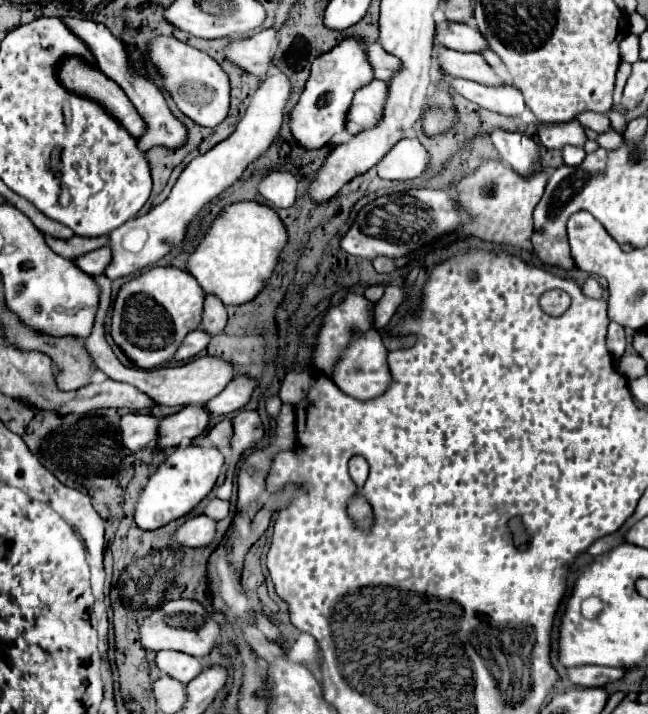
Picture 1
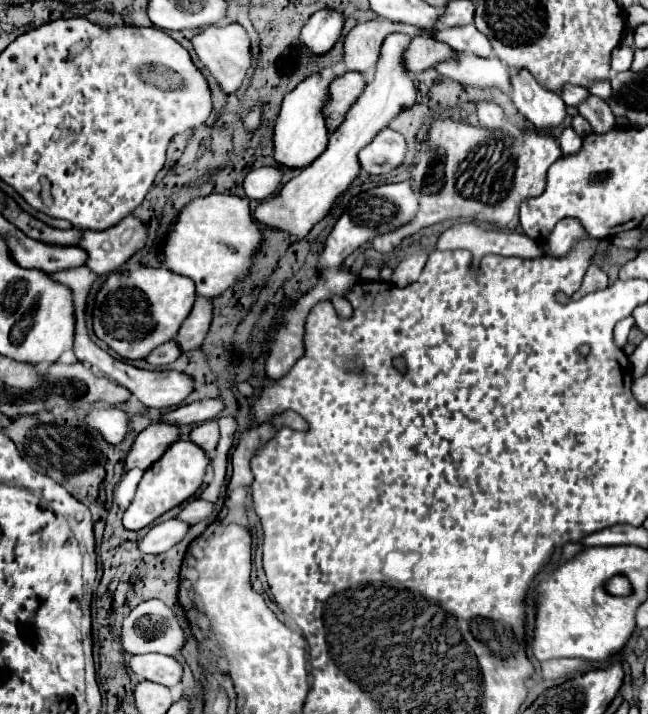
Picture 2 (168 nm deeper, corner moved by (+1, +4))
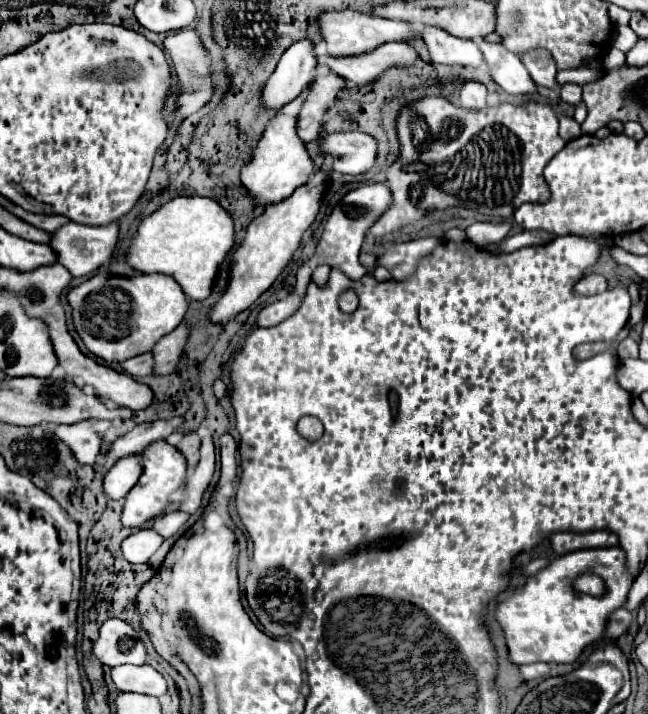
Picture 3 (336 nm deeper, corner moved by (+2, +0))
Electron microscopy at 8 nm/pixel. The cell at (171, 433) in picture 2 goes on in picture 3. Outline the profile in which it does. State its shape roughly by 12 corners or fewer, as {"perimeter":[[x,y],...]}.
{"perimeter":[[140,456],[120,458],[104,476],[104,492],[118,500],[142,476]]}

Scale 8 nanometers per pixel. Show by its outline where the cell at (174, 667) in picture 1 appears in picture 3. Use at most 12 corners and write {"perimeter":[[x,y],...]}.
{"perimeter":[[148,664],[114,666],[120,692],[162,696],[166,678]]}

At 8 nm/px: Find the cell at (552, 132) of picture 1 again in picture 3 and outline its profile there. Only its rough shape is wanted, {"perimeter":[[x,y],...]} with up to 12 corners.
{"perimeter":[[480,42],[492,80],[512,96],[538,94],[516,54]]}

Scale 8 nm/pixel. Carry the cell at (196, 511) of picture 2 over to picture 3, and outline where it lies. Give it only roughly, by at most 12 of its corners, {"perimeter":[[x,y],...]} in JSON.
{"perimeter":[[168,512],[150,524],[164,538],[188,522],[186,512]]}

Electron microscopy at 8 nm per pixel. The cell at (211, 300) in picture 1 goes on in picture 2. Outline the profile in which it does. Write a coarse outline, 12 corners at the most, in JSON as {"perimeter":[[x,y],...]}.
{"perimeter":[[199,296],[175,342],[181,352],[201,346],[211,324],[211,302]]}

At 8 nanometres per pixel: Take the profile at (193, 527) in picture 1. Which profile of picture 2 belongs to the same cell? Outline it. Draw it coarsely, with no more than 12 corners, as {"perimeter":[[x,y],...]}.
{"perimeter":[[161,522],[139,538],[145,554],[163,554],[179,544],[189,524]]}

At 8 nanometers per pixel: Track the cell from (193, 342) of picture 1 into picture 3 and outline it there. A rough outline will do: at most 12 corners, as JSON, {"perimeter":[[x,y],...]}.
{"perimeter":[[150,352],[134,356],[120,366],[132,376],[154,374]]}

